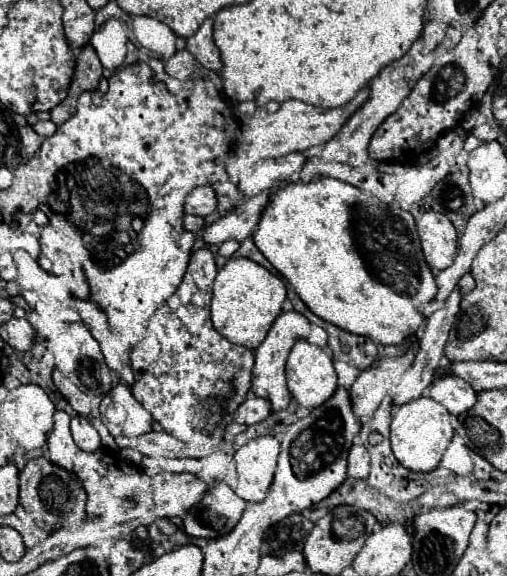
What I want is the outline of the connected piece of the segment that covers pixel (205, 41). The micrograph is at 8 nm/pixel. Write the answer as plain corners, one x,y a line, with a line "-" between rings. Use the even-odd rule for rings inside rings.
212,18
204,20
202,26
198,28
198,32
194,32
188,40
186,40
186,50
196,58
196,62
200,62
204,68
218,72
222,68
222,62
218,58
218,50
212,42

